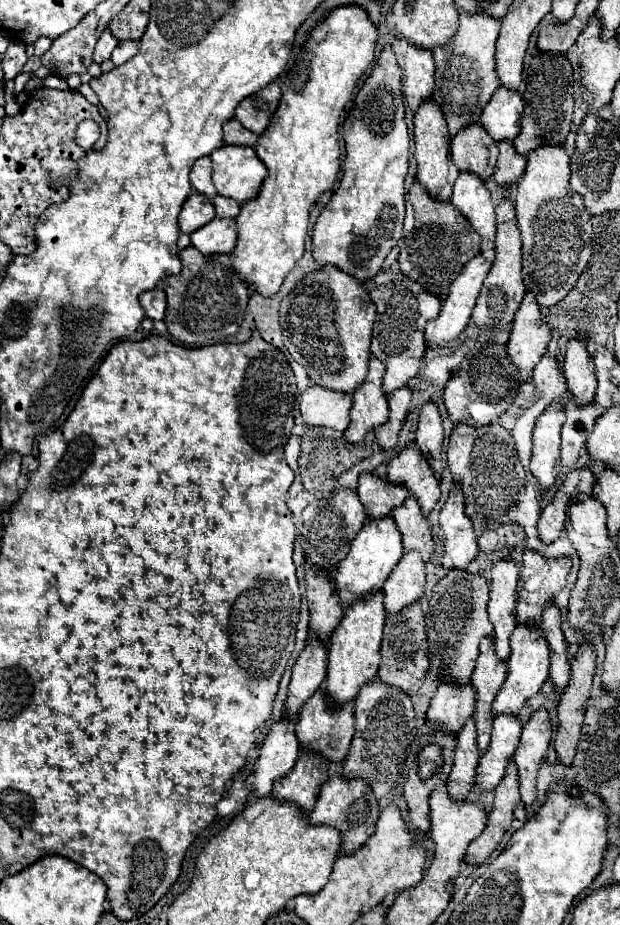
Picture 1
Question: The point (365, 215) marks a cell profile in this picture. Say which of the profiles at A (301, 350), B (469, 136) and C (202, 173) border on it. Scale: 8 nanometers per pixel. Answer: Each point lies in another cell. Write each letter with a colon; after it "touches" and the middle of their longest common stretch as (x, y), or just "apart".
A: touches (344, 271)
B: apart
C: apart

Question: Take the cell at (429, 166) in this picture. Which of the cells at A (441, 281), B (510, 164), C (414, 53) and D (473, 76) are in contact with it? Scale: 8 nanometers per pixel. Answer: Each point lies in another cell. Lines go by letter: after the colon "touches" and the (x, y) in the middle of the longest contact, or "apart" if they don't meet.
A: touches (429, 193)
B: apart
C: touches (422, 103)
D: touches (443, 116)

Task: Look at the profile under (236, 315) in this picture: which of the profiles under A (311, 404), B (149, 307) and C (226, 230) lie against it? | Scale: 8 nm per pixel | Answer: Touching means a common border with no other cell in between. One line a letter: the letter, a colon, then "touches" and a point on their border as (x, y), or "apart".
A: apart
B: touches (166, 301)
C: touches (210, 253)

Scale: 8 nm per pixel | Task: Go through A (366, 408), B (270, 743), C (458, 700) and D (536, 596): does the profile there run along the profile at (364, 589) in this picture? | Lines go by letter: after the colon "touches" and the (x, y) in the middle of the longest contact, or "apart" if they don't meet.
A: apart
B: apart
C: apart
D: apart

